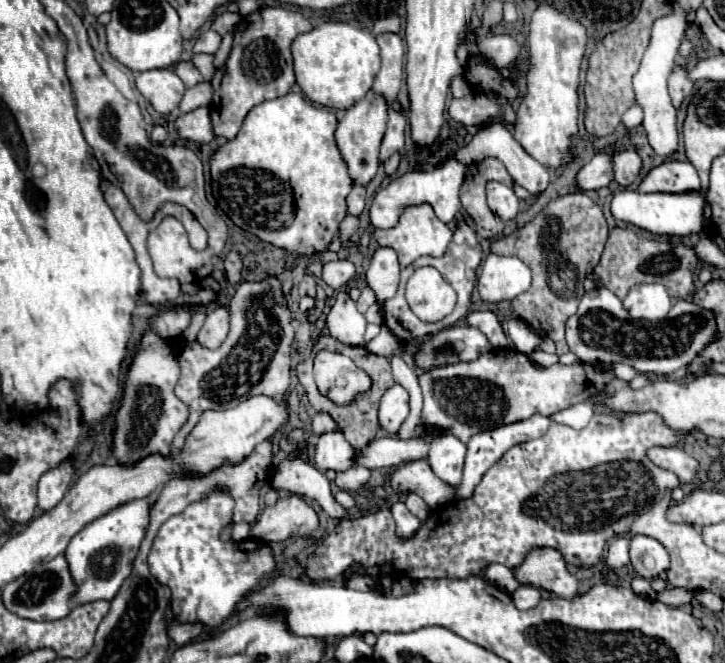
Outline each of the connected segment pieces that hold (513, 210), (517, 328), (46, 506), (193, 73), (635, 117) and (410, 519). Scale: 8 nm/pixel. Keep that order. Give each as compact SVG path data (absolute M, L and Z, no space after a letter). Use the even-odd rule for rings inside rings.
M497 181L487 183L487 205L503 221L515 219L519 213L519 199L511 191L511 187Z
M515 317L503 321L503 331L509 335L515 349L525 355L529 355L539 345L539 339L541 339L539 333L535 333L525 321L515 319Z
M65 461L63 465L59 465L57 469L47 471L41 481L39 481L39 507L43 511L53 509L63 495L69 489L69 483L73 481L73 463Z
M189 61L177 63L175 73L181 77L181 81L185 83L185 87L193 87L193 85L197 85L197 83L203 81L203 75L201 75L201 73L195 69L195 65L189 63Z
M633 105L633 107L623 115L623 123L625 123L627 129L633 129L633 127L641 125L641 121L643 121L643 109L641 109L641 105Z
M397 501L397 503L391 505L391 513L393 513L393 517L395 517L399 537L411 537L411 535L419 529L419 525L421 525L421 521L419 521L415 515L411 515L411 513L407 511L405 503L401 503L401 501Z

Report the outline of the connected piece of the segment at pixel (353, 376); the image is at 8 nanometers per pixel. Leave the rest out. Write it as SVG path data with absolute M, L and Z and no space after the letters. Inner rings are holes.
M319 351L315 357L315 381L321 395L343 405L369 389L371 379L349 357L333 351Z

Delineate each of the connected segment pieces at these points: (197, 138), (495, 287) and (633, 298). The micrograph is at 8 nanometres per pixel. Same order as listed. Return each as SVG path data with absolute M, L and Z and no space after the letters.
M199 107L191 113L183 113L175 119L175 129L177 135L183 141L193 141L193 143L211 143L215 139L213 129L211 129L211 119L209 119L209 109Z
M489 253L481 265L477 289L483 301L515 299L531 285L531 269L517 257L501 257Z
M659 283L635 285L631 293L625 297L623 305L635 319L661 321L663 317L667 317L671 309L671 297Z

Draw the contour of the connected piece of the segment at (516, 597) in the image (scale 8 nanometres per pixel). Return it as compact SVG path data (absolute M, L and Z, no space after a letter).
M521 585L515 593L513 593L513 603L519 611L527 611L537 607L541 601L541 591L533 585Z

